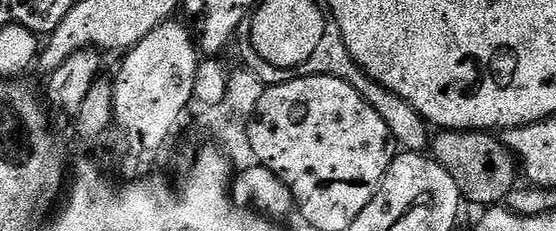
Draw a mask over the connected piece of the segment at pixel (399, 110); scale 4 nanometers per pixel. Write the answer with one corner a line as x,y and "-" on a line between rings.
334,24
325,29
322,41
318,43
318,48
314,48
314,56
310,56
308,62
303,62
298,68
299,77
305,78
311,74
331,74
334,78
342,78
349,82
355,90
360,91
360,95
366,99
374,100
376,111
386,120
390,128
393,139
397,143
401,142
403,149
408,152
424,152
430,146
429,123
424,121
424,117
417,112
409,102
400,101
396,94
387,93
382,86
376,85
376,81
369,74
361,70
358,63
352,61
350,52
342,40
342,32

